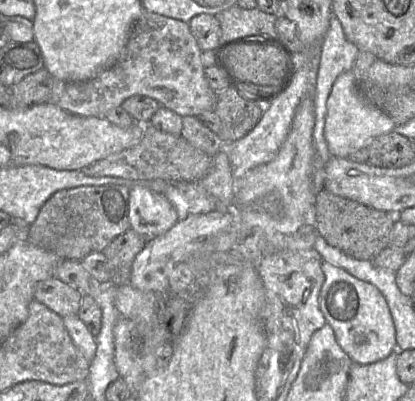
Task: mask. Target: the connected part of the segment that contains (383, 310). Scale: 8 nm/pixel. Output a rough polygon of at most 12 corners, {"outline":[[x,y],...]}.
{"outline":[[322,261],[319,305],[353,363],[398,349],[379,289]]}

